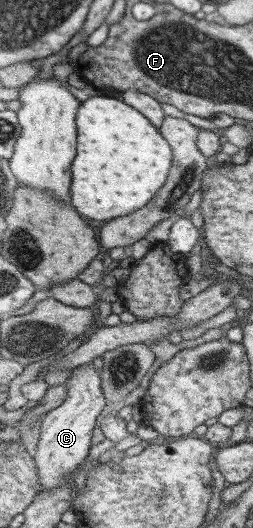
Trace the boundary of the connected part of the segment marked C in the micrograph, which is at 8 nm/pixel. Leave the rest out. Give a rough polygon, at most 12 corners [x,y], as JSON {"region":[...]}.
{"region":[[93,364],[72,368],[43,419],[42,492],[71,483],[105,407]]}

